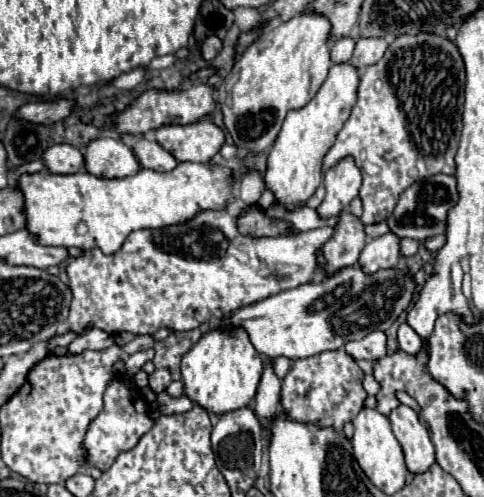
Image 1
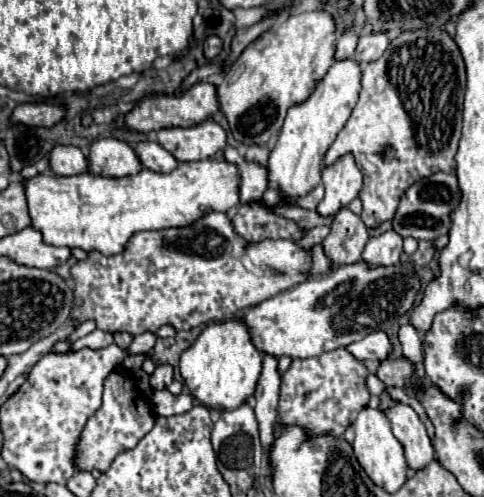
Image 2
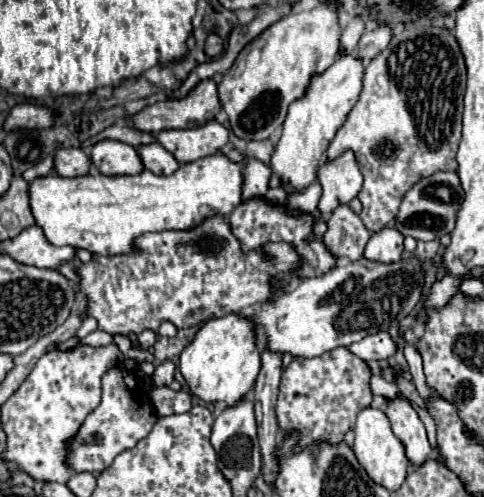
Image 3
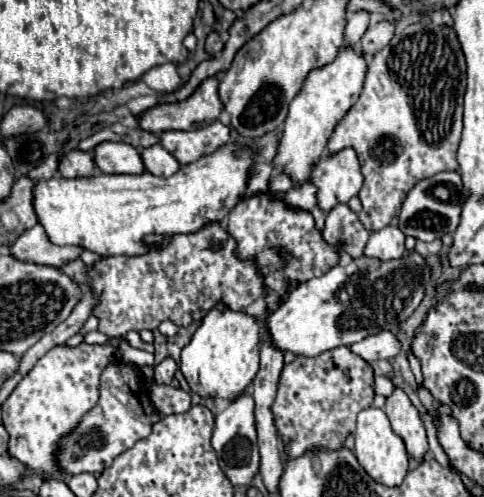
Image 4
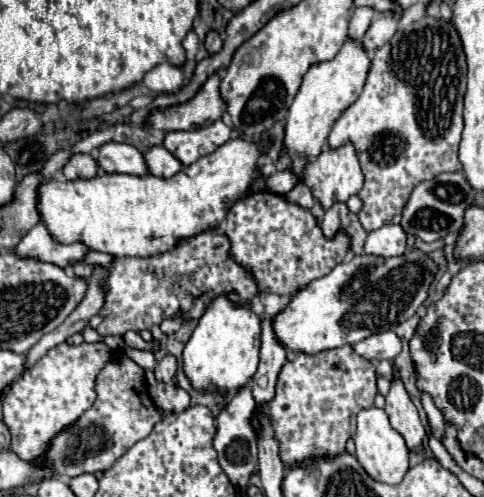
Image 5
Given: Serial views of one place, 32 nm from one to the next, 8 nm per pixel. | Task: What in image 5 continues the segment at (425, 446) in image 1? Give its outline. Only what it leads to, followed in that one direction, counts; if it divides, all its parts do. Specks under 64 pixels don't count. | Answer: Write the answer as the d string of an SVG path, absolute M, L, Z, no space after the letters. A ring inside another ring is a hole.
M392 368L394 372L394 378L390 380L390 392L386 394L386 414L390 416L390 424L394 430L398 430L408 448L410 450L420 450L422 448L422 438L424 438L424 426L418 418L418 410L416 406L412 404L406 388L404 388L404 382L400 380L398 376L398 370Z

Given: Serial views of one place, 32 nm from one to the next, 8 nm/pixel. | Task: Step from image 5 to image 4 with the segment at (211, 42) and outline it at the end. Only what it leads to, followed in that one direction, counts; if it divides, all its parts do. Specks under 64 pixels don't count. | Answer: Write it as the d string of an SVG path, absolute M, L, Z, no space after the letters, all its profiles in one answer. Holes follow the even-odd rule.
M210 32L208 38L206 38L206 52L208 52L210 56L214 56L214 54L218 54L222 48L224 48L224 42L220 40L220 36L218 36L216 32Z

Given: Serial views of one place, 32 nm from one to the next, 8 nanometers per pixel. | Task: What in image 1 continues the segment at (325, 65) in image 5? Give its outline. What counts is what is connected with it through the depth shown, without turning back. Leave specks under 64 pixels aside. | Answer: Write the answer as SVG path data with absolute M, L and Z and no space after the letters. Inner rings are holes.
M350 62L332 64L324 84L318 88L314 98L306 106L288 112L282 130L274 142L274 148L268 154L268 168L264 174L266 188L274 192L276 202L284 208L292 210L296 206L302 206L320 186L324 154L334 144L336 134L340 132L350 116L352 106L356 104L358 82L360 74L356 66L352 66Z

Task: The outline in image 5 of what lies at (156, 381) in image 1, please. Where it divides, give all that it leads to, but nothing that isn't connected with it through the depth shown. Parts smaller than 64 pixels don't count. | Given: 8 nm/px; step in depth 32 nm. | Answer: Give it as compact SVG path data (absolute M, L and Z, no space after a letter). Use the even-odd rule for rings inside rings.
M166 354L166 356L158 362L154 374L156 374L156 378L162 380L162 382L172 382L176 370L178 370L178 360L176 360L172 354Z

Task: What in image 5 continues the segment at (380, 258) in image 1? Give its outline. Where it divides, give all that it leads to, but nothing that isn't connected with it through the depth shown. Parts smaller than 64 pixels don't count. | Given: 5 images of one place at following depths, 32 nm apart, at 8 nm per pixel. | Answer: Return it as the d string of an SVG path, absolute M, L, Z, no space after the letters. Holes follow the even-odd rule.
M386 224L384 228L368 232L364 242L364 252L374 256L402 256L406 250L406 232L400 224Z

